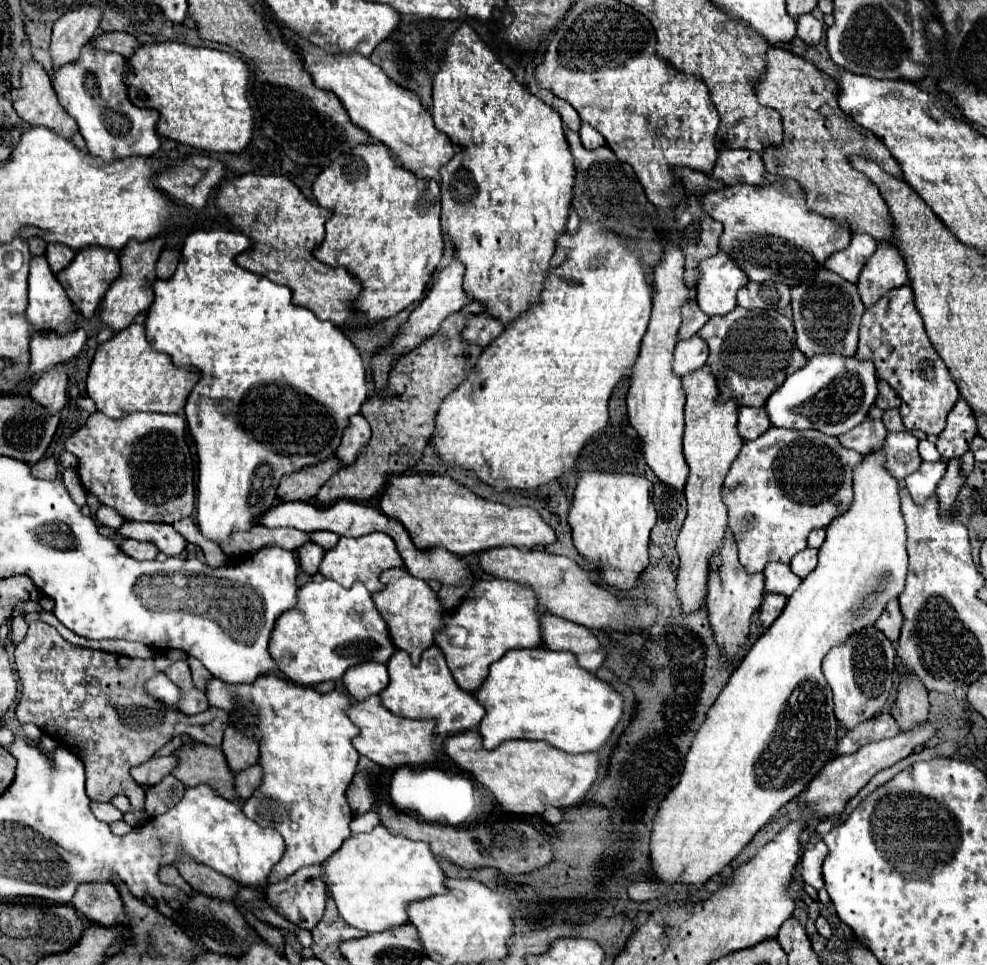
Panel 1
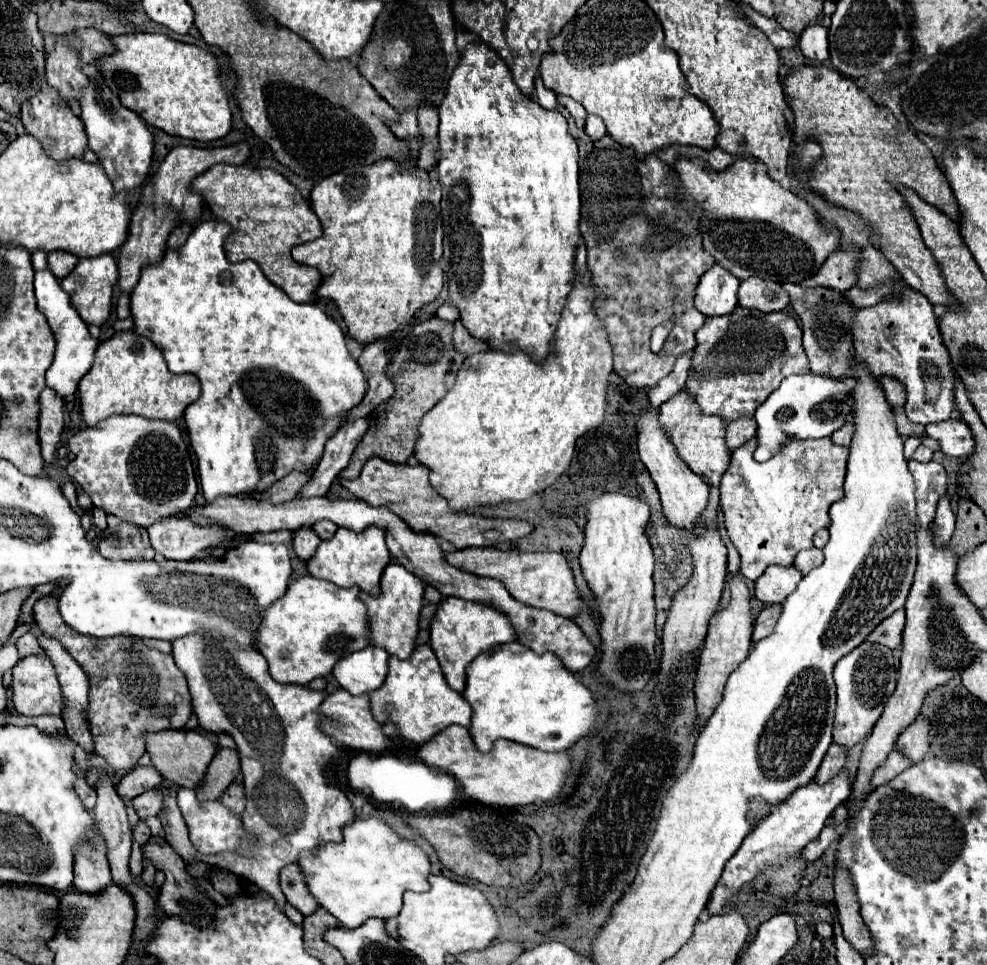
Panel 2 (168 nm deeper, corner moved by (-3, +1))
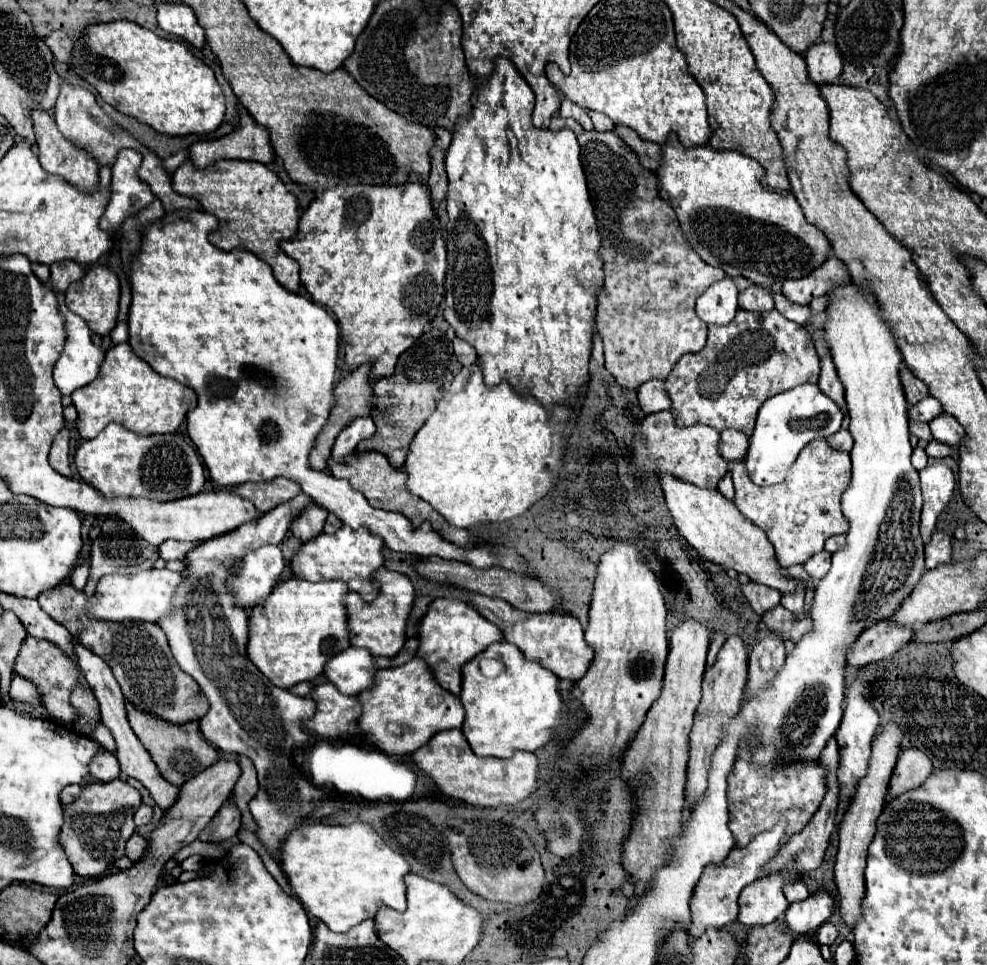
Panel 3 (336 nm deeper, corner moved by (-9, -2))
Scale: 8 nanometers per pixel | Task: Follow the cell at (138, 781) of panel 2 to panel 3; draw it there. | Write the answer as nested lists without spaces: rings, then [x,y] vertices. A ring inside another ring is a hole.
[[[112,780],[110,784],[88,784],[74,802],[64,804],[64,824],[58,840],[78,876],[102,876],[110,870],[116,858],[124,856],[126,840],[136,828],[132,814],[140,808],[140,804],[140,792],[124,780]]]

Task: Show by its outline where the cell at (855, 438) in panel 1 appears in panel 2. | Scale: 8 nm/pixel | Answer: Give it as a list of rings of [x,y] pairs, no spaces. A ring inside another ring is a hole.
[[[846,423],[842,429],[838,429],[836,433],[832,433],[832,441],[834,441],[836,445],[850,447],[850,441],[852,441],[854,431],[856,431],[856,425],[854,425],[854,423]]]

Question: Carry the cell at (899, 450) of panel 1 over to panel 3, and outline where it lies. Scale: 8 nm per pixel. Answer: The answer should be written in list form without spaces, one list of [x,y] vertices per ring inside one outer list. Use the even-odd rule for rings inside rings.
[[[930,440],[926,446],[926,454],[932,458],[946,458],[952,452],[952,448],[948,444],[942,444],[938,440]]]

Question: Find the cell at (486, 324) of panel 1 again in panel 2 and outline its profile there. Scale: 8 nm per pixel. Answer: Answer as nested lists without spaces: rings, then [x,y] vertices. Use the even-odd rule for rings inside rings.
[[[456,321],[454,323],[454,347],[464,353],[464,355],[474,355],[474,353],[480,353],[480,351],[486,351],[488,349],[488,343],[482,341],[482,339],[476,339],[468,333],[468,329]]]

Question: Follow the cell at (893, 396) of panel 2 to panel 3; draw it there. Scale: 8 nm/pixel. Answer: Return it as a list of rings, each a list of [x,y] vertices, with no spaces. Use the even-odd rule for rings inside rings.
[[[902,366],[900,370],[902,374],[902,384],[904,384],[904,392],[906,392],[906,400],[908,400],[908,406],[914,406],[916,402],[920,402],[922,398],[926,398],[930,392],[926,388],[926,384],[922,384],[922,380],[918,380],[908,366]]]

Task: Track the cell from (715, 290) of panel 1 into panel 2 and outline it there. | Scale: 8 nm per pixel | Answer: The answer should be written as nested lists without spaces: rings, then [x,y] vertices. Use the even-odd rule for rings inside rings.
[[[714,263],[698,283],[696,309],[706,317],[732,313],[738,305],[738,287],[740,279]]]

